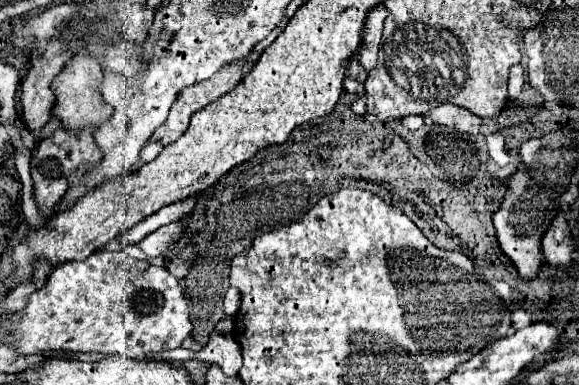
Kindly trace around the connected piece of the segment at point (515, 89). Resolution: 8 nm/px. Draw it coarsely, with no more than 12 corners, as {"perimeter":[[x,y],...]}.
{"perimeter":[[522,64],[510,68],[508,92],[512,100],[520,96],[524,84]]}

